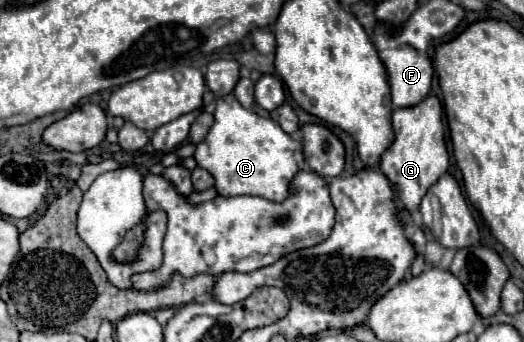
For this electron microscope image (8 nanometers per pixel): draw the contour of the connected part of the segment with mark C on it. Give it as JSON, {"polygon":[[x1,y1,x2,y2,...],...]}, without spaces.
{"polygon":[[234,95,216,99,214,125,206,139,196,143,194,159,200,169,206,169,214,177,214,189,220,197,256,195,272,203,282,203,292,195,290,183,294,175,306,167,302,145,272,119,244,109]]}

